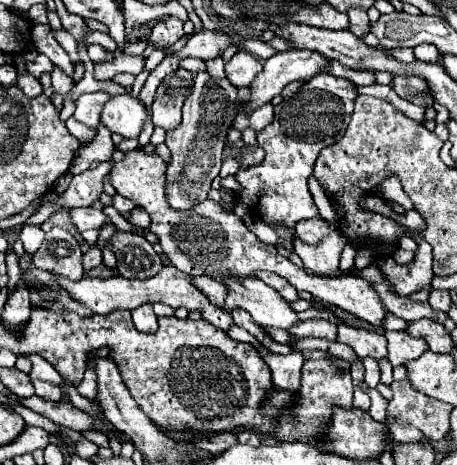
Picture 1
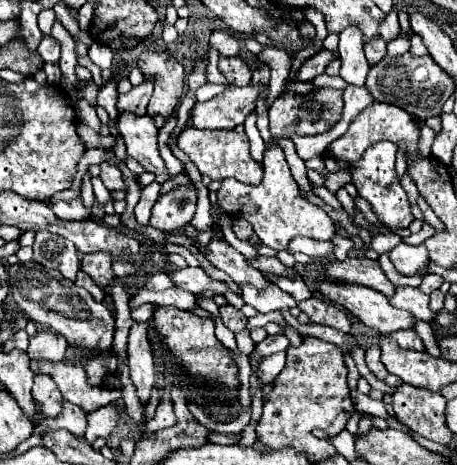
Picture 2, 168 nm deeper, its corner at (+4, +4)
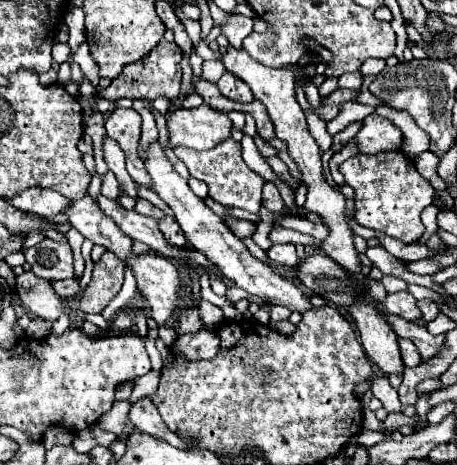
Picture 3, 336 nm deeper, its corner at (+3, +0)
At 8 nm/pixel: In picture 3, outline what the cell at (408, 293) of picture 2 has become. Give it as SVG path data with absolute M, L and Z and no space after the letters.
M399 291L399 293L387 295L383 307L387 313L399 315L407 321L419 321L421 319L421 309L417 307L417 299L409 291Z

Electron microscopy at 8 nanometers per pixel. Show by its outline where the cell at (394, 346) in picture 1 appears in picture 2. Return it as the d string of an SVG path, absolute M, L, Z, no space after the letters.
M406 329L406 331L396 331L390 335L402 349L412 349L412 351L424 351L424 345L422 345L422 339L418 337L416 331L412 329Z

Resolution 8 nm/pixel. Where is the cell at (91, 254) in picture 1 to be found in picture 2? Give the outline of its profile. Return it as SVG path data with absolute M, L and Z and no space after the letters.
M104 251L84 255L82 271L88 273L94 279L94 283L100 287L106 287L116 277L112 271L112 255L104 253Z

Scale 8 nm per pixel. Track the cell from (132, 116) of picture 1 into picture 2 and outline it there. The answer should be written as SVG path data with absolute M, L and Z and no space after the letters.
M124 113L118 117L118 129L126 141L128 155L134 157L144 171L150 171L156 177L156 183L164 183L170 179L164 159L158 153L158 129L154 119L144 115L136 117L132 113Z

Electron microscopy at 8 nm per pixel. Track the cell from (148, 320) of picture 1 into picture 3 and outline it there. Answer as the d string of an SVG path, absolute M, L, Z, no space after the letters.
M141 397L133 403L131 407L131 413L129 413L129 419L131 423L143 431L143 433L149 433L161 441L167 441L169 445L173 447L179 447L179 449L189 449L189 447L195 447L197 441L195 439L183 439L179 437L175 431L171 431L165 421L161 419L157 407L153 405L153 401L149 397Z

